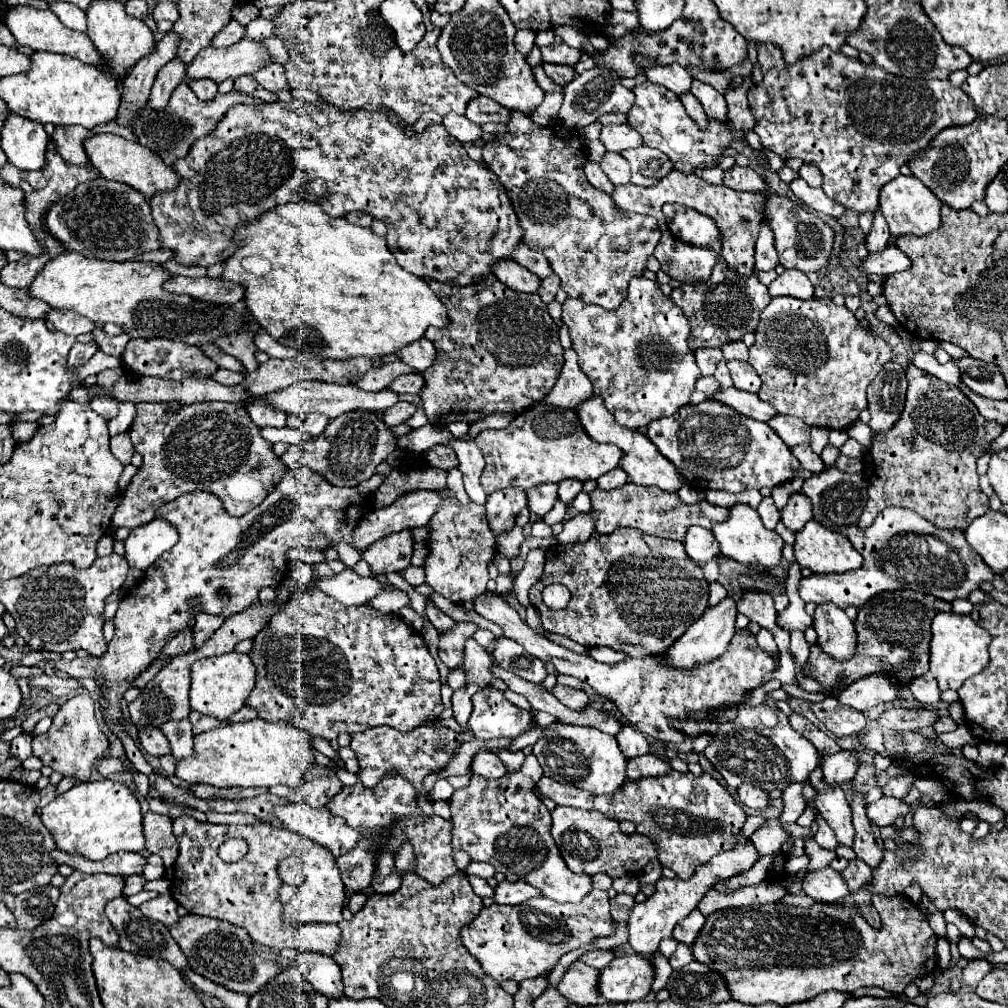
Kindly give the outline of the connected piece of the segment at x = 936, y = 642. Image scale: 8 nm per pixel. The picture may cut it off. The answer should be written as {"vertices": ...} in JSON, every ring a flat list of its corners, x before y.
{"vertices":[[937,613,931,629,931,673,937,679,941,691,959,689,969,677,977,675,989,663,987,647,991,643,991,635,981,625,977,625,969,615]]}

